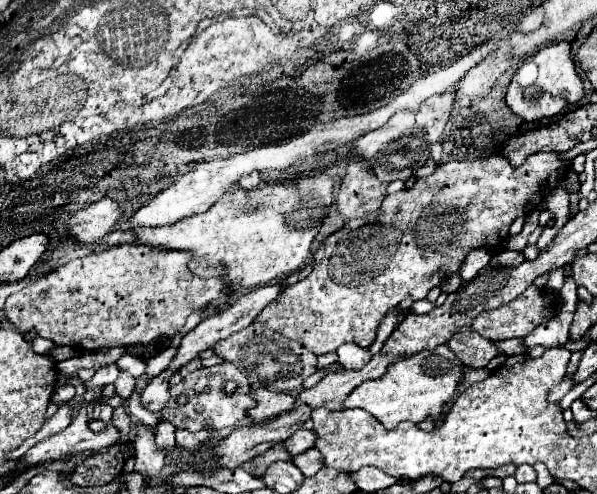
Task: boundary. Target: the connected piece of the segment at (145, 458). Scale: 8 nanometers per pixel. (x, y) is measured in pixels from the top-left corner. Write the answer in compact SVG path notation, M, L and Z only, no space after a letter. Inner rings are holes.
M145 425L135 431L135 471L141 475L157 477L165 467L165 451L155 443L155 431Z

